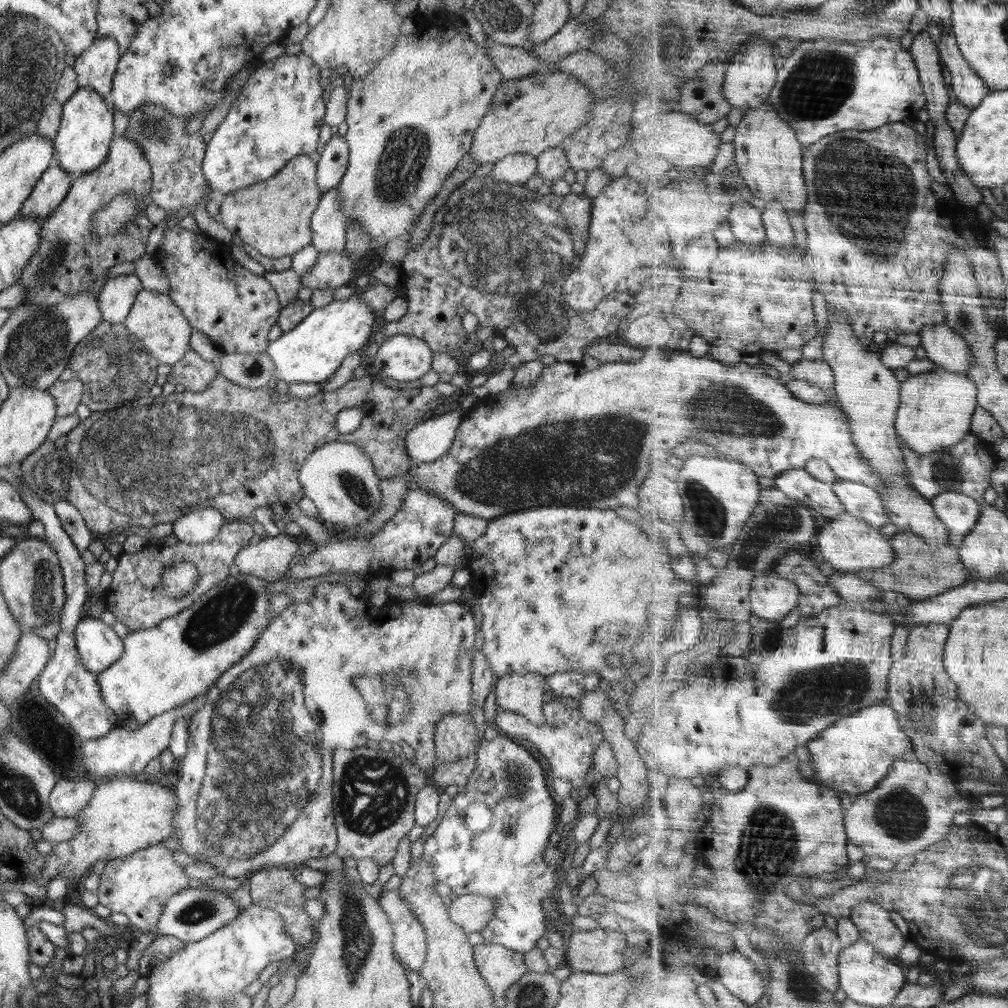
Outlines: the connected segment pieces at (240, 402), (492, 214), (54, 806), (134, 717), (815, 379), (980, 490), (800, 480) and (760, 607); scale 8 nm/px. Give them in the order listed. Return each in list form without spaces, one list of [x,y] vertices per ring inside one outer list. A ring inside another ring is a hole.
[[[370,370],[361,378],[353,377],[342,386],[342,388],[333,391],[326,391],[324,388],[321,388],[314,396],[300,398],[291,395],[290,392],[281,395],[276,390],[267,391],[265,387],[249,389],[245,386],[230,382],[230,380],[218,373],[214,377],[214,380],[210,381],[208,388],[200,392],[186,390],[183,393],[171,393],[167,397],[162,394],[156,394],[156,396],[148,395],[112,410],[105,410],[102,412],[93,411],[88,419],[82,420],[78,426],[66,436],[67,443],[64,447],[70,459],[71,475],[69,489],[65,499],[80,511],[86,526],[90,530],[96,530],[96,532],[99,533],[106,533],[115,530],[115,528],[118,527],[124,528],[126,525],[143,526],[144,528],[153,531],[153,528],[157,524],[164,524],[167,522],[173,523],[177,518],[194,512],[196,508],[202,507],[219,510],[220,514],[222,514],[226,520],[250,520],[253,512],[258,507],[264,507],[265,505],[270,505],[274,502],[278,502],[283,506],[289,502],[298,502],[305,495],[305,492],[298,480],[297,471],[300,470],[306,457],[312,451],[320,448],[323,444],[336,440],[349,442],[350,444],[361,447],[370,457],[370,460],[374,465],[376,476],[379,476],[380,479],[404,477],[406,474],[409,474],[413,466],[405,449],[404,438],[410,430],[410,427],[414,427],[423,422],[424,418],[428,415],[429,404],[431,402],[441,404],[443,402],[443,396],[432,386],[394,390],[391,387],[382,384],[380,380],[378,374],[373,370]],[[344,408],[361,408],[365,412],[360,428],[352,432],[352,434],[340,434],[336,431],[336,414],[338,414],[340,410],[344,410]]]
[[[488,174],[483,177],[470,177],[464,184],[458,186],[448,196],[445,205],[442,205],[434,214],[431,231],[426,236],[422,244],[418,244],[415,248],[409,249],[407,255],[400,263],[399,286],[406,288],[406,300],[408,309],[406,315],[402,316],[395,325],[390,325],[384,332],[385,339],[388,339],[396,334],[404,334],[422,339],[427,346],[432,350],[432,353],[446,353],[451,355],[459,362],[460,365],[466,363],[465,351],[460,352],[460,347],[466,343],[466,332],[462,325],[462,317],[457,315],[459,306],[464,306],[466,312],[472,313],[478,320],[480,327],[493,327],[497,337],[504,338],[508,344],[514,346],[516,354],[520,356],[518,362],[520,364],[528,361],[542,359],[544,356],[553,356],[559,362],[578,363],[583,361],[584,350],[590,346],[592,340],[611,335],[619,327],[625,323],[637,323],[638,321],[650,317],[653,313],[654,300],[646,300],[641,297],[630,295],[626,292],[614,292],[608,294],[592,312],[581,313],[580,310],[573,310],[568,302],[563,299],[562,284],[565,278],[573,271],[574,266],[578,264],[584,256],[585,246],[589,239],[589,228],[591,221],[591,210],[593,198],[585,192],[582,194],[569,193],[564,196],[558,196],[552,193],[549,195],[540,195],[537,192],[530,191],[525,185],[511,185],[507,182],[496,181],[495,178]]]
[[[86,776],[80,780],[58,780],[49,795],[49,808],[56,818],[76,817],[92,797],[92,791],[100,782],[95,776]]]
[[[241,573],[229,576],[178,614],[152,628],[128,633],[123,640],[122,656],[97,677],[102,700],[116,717],[116,727],[136,729],[159,714],[184,706],[185,702],[205,694],[225,670],[240,662],[270,624],[269,606],[274,594],[268,592],[268,584],[268,581]]]
[[[804,358],[793,365],[793,373],[796,379],[804,379],[808,382],[820,385],[827,390],[831,399],[828,405],[838,405],[840,407],[839,397],[836,391],[836,373],[832,366],[822,360],[808,360]]]
[[[973,433],[968,434],[968,438],[954,448],[927,456],[916,454],[908,444],[904,442],[903,444],[904,450],[908,450],[910,474],[907,474],[907,478],[910,478],[911,486],[915,486],[920,494],[932,500],[946,492],[962,492],[984,503],[988,488],[993,487],[994,469],[1002,461],[997,455],[994,444],[976,437]]]
[[[807,469],[787,470],[775,479],[780,490],[788,496],[794,496],[820,512],[829,521],[840,518],[847,512],[847,506],[831,483],[822,482]]]
[[[778,572],[758,576],[751,592],[753,611],[764,622],[781,621],[799,606],[802,594],[796,582]]]

